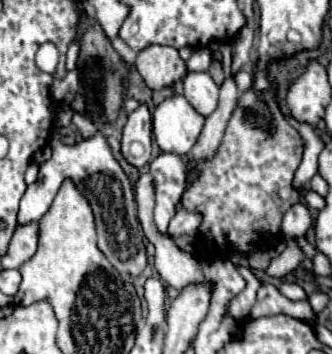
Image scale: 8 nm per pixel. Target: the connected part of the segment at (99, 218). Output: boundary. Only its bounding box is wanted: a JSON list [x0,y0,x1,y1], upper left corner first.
[17,124,147,276]

